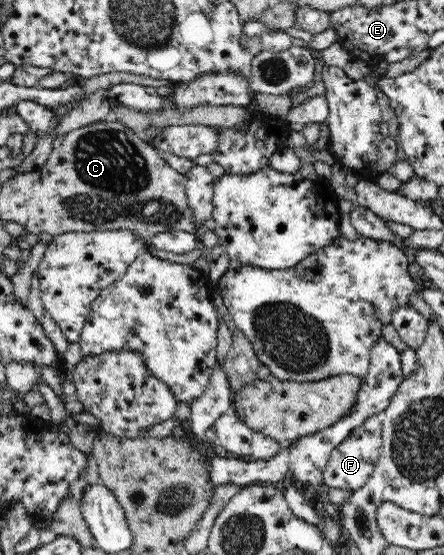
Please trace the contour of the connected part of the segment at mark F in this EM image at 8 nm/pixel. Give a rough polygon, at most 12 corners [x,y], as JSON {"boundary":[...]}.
{"boundary":[[367,417],[332,451],[328,488],[360,489],[380,459],[383,423]]}

